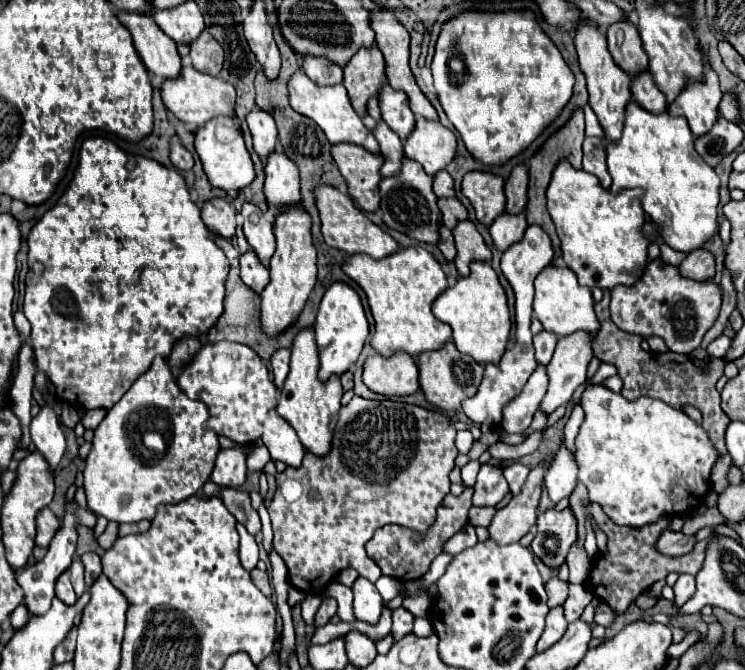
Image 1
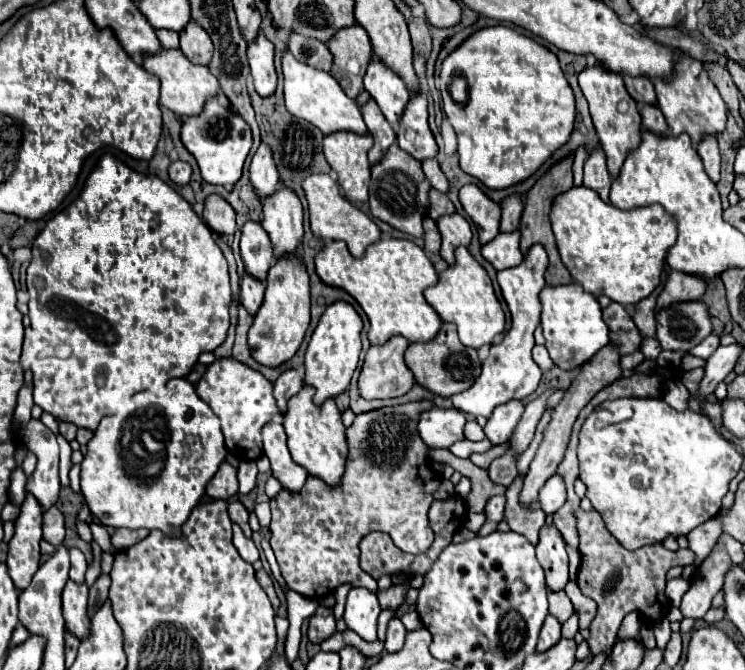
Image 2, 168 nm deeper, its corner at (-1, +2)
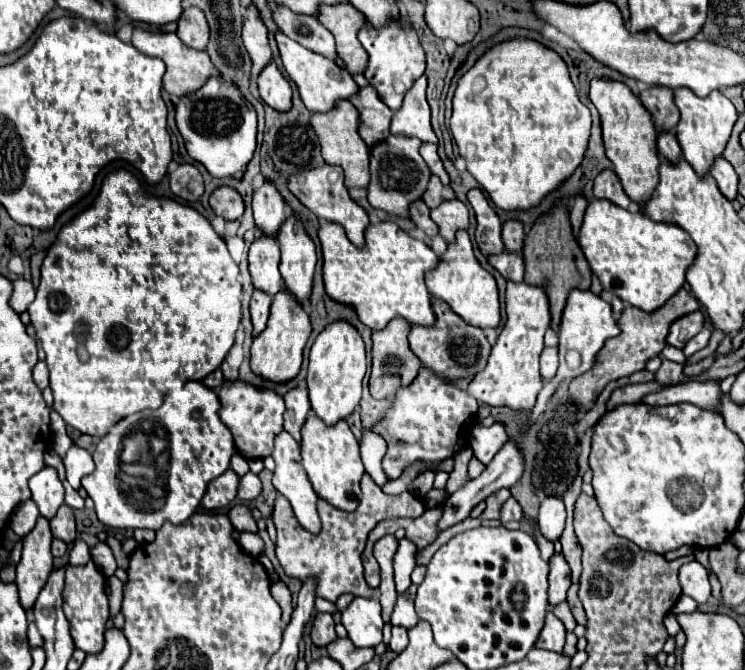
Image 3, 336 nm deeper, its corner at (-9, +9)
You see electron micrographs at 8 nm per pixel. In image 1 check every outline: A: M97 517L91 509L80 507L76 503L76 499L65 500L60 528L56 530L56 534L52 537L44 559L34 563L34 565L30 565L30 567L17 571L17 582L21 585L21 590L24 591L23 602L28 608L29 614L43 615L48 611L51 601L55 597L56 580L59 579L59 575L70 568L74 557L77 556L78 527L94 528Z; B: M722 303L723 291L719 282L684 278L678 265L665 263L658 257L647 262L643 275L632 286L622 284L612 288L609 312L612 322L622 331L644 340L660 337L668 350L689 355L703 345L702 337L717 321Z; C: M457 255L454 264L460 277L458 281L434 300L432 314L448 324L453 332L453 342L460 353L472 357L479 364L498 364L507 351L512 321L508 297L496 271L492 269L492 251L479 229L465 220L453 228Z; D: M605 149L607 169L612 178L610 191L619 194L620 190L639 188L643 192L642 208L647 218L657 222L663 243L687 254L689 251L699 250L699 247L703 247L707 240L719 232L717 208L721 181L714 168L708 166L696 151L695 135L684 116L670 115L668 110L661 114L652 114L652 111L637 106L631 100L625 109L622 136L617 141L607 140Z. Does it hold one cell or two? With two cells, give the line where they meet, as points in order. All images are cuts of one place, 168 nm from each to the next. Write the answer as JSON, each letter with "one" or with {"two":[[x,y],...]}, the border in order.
{"A":"one","B":"one","C":{"two":[[489,264],[485,261],[476,260],[469,266],[469,274],[467,276],[460,276]]},"D":"one"}

